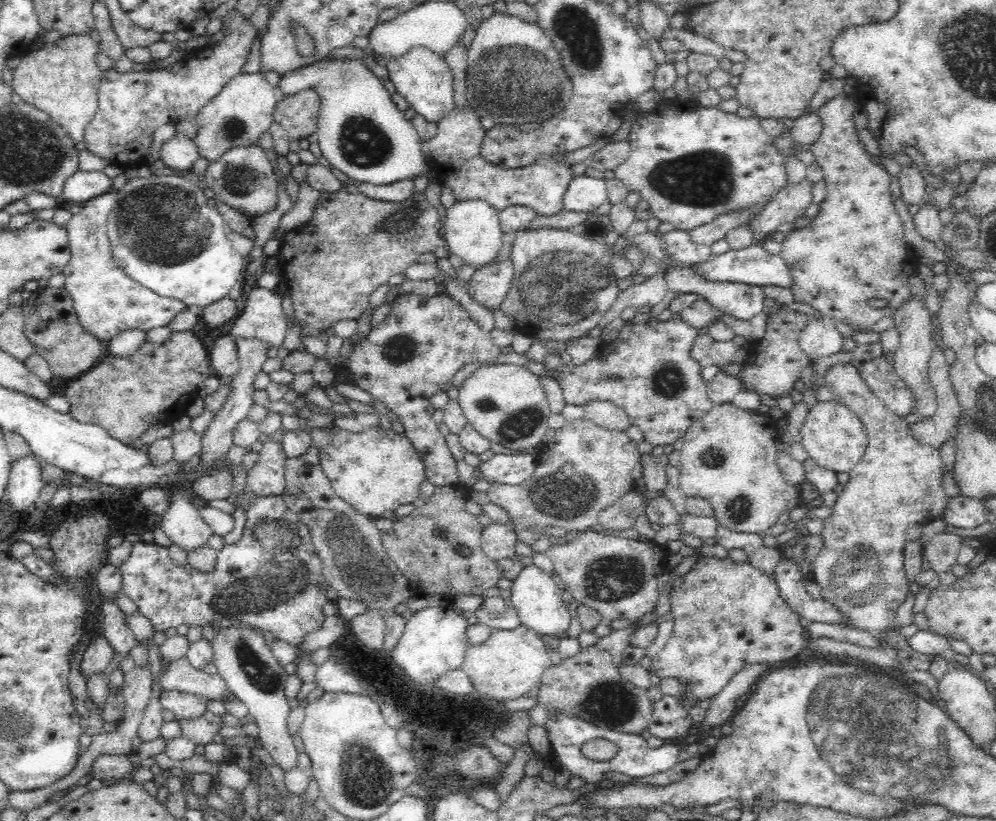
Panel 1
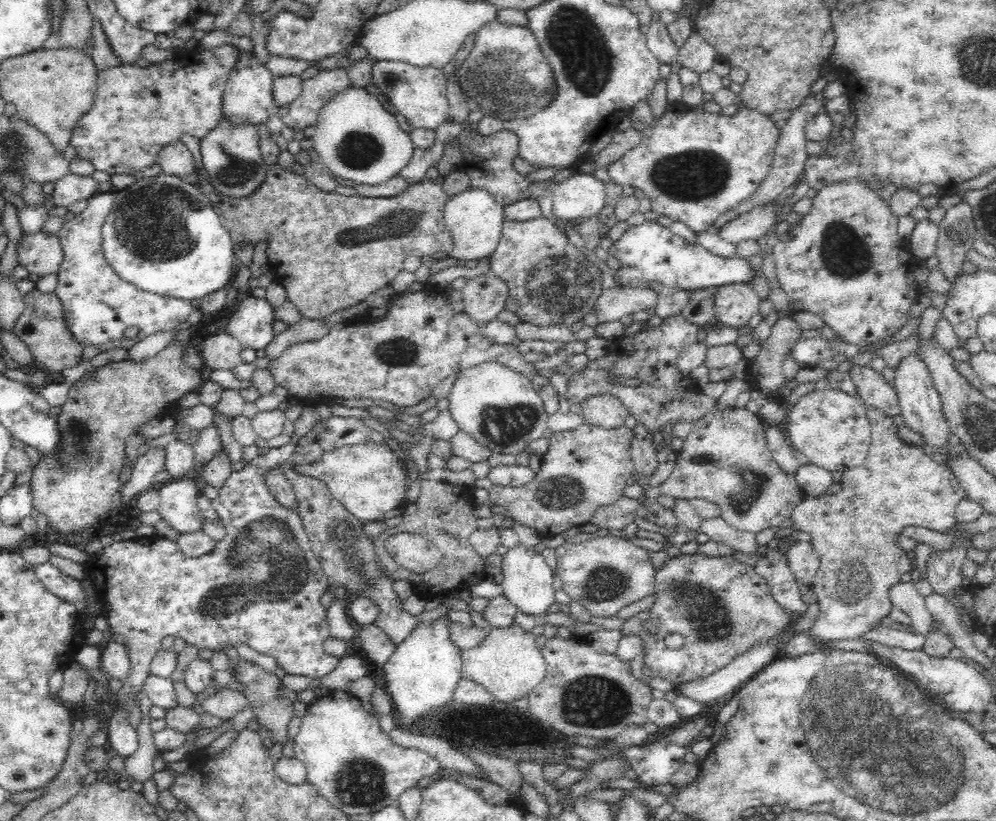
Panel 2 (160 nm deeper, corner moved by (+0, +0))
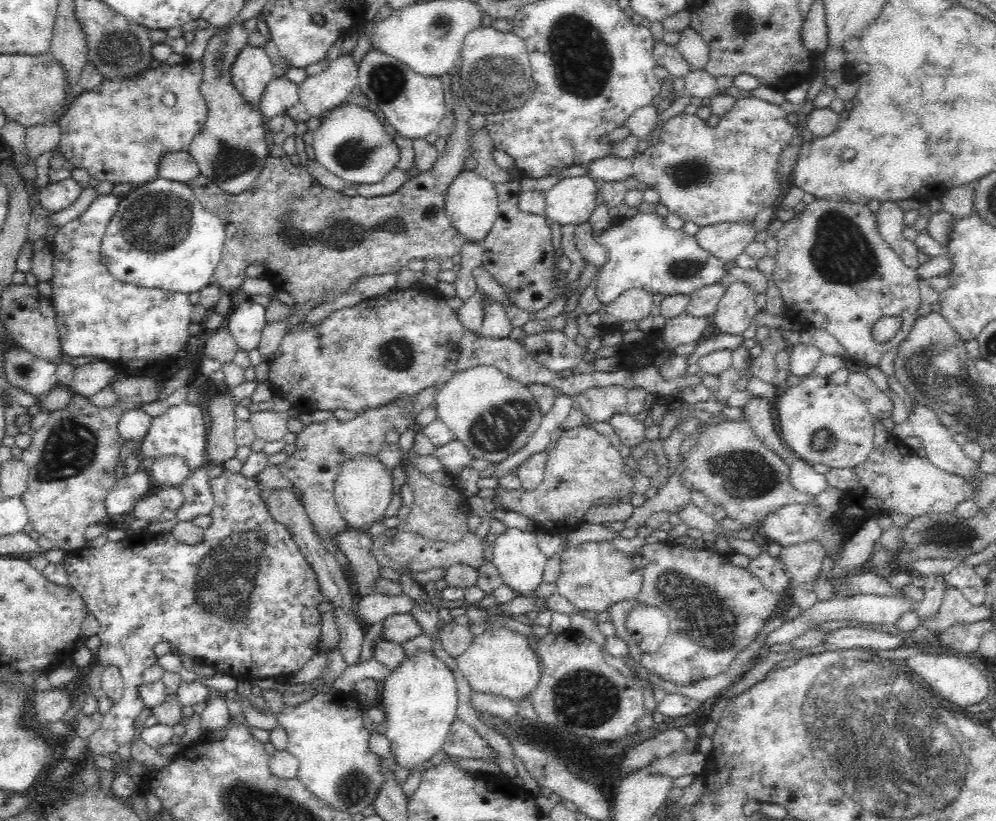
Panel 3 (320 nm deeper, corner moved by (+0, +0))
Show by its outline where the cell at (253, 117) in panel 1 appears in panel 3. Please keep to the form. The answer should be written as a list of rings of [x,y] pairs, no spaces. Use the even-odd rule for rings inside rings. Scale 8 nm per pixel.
[[[246,45],[234,61],[231,78],[236,90],[258,108],[264,89],[275,78],[266,49]]]

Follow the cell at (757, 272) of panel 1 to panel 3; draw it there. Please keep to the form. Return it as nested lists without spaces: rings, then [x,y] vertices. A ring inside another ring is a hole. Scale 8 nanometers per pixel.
[[[634,211],[632,216],[619,218],[611,222],[611,226],[600,231],[592,230],[592,237],[600,246],[608,251],[607,261],[602,266],[596,266],[596,296],[602,304],[616,300],[620,294],[628,289],[642,289],[653,294],[691,295],[697,288],[708,286],[716,282],[723,282],[726,274],[727,262],[712,253],[708,253],[698,245],[696,237],[690,236],[682,229],[675,230],[666,225],[665,218],[656,212],[645,214]]]

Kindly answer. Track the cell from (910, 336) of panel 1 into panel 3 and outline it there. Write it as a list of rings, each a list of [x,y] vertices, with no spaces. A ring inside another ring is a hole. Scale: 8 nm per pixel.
[[[916,403],[914,411],[909,411],[908,420],[902,424],[896,425],[892,428],[891,433],[894,437],[903,440],[908,436],[918,436],[921,440],[922,446],[926,449],[926,456],[928,460],[945,470],[946,472],[963,476],[968,482],[974,485],[974,476],[978,474],[979,464],[973,462],[965,453],[962,451],[961,439],[953,435],[949,428],[940,423],[936,413],[932,409]]]

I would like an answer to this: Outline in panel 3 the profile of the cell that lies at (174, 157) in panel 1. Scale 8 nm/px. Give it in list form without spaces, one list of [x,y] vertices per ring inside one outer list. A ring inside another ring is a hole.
[[[189,152],[166,154],[157,168],[157,176],[171,181],[189,183],[201,172]]]

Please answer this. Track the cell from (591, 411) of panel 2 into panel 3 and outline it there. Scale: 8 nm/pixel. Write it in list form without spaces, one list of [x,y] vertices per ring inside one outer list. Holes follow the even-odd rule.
[[[612,384],[612,386],[590,386],[577,394],[576,403],[584,414],[584,418],[594,420],[594,422],[606,422],[612,414],[622,414],[626,412],[627,388],[623,384]]]

